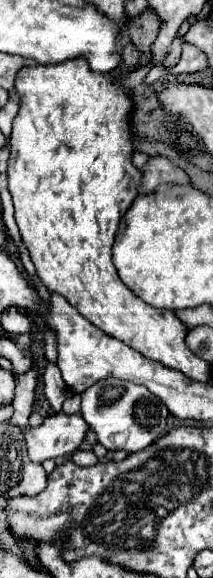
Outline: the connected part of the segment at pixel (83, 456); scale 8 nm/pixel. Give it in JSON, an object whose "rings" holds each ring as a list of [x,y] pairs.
{"rings":[[[78,450],[73,454],[72,460],[82,467],[90,467],[99,463],[99,457],[92,450]]]}

